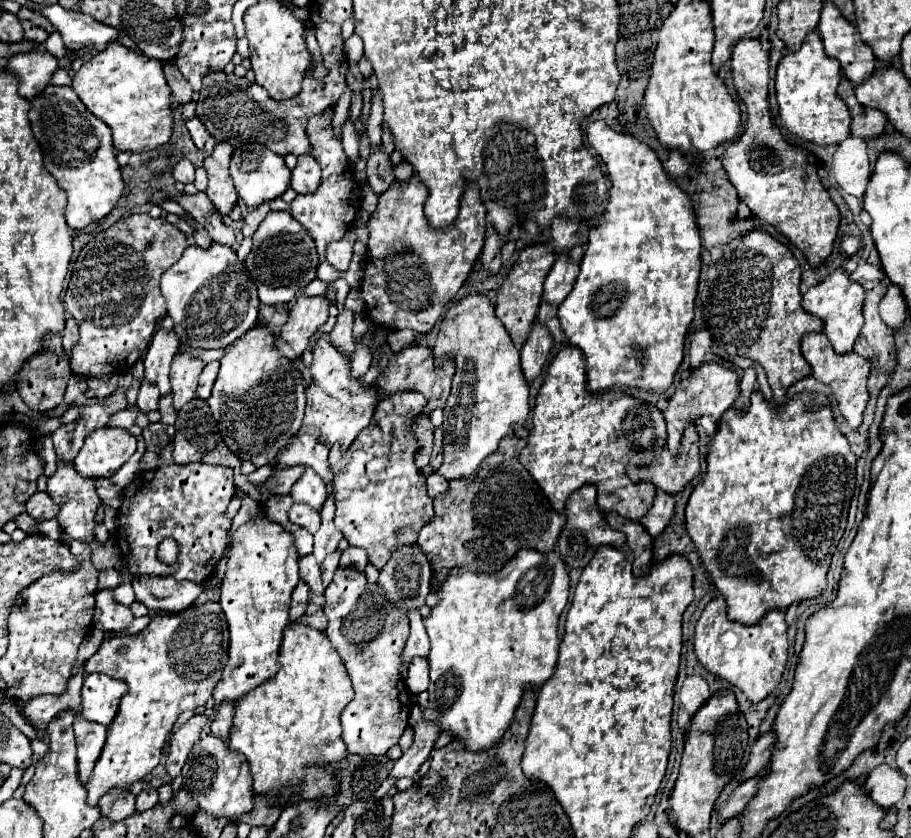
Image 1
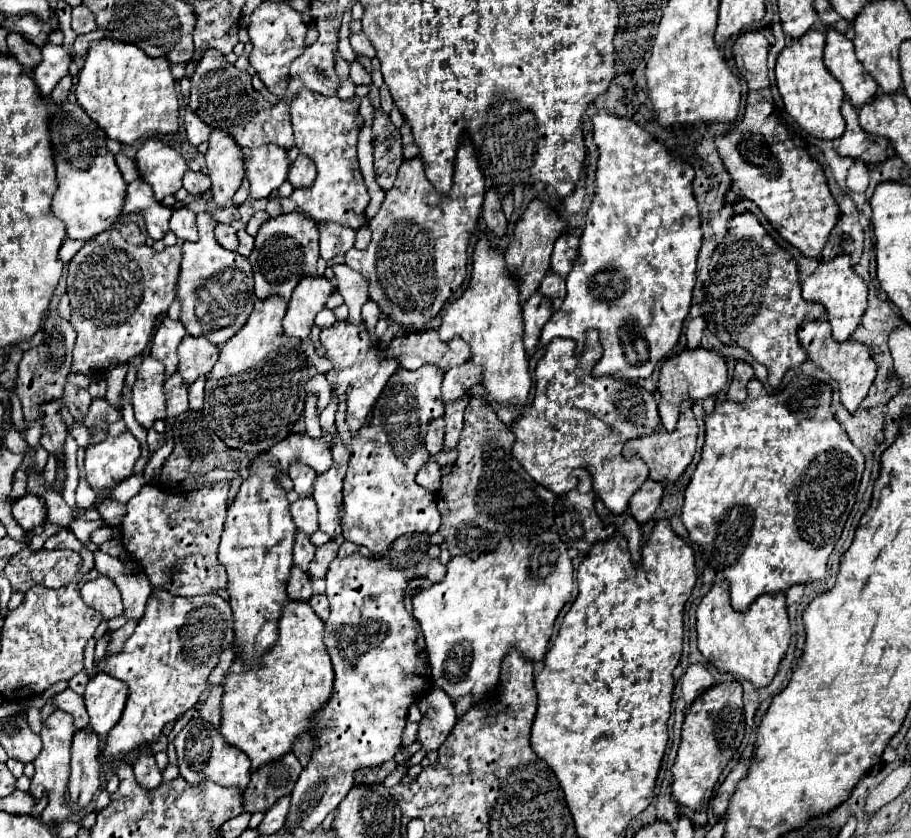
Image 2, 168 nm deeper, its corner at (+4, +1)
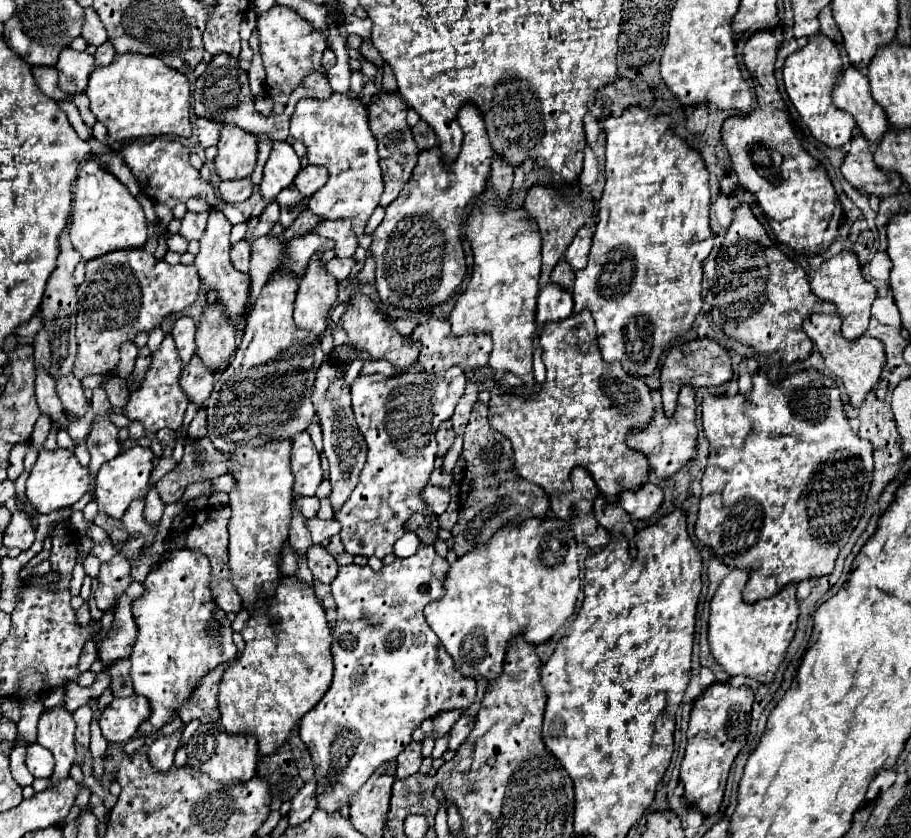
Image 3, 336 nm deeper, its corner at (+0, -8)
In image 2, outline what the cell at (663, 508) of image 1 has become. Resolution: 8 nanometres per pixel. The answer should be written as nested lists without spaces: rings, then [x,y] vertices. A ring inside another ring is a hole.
[[[647,479],[641,485],[641,489],[629,499],[629,513],[635,517],[637,523],[643,525],[653,517],[655,509],[661,503],[661,497],[663,497],[663,485]]]

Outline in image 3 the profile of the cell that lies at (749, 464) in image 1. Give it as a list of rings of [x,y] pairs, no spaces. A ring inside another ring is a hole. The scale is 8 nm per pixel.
[[[799,370],[793,372],[785,378],[781,378],[779,382],[771,384],[771,380],[767,378],[767,374],[757,372],[753,376],[753,390],[751,396],[721,396],[721,394],[705,394],[703,396],[703,432],[709,440],[709,464],[703,472],[703,480],[701,480],[701,502],[699,502],[699,518],[695,524],[695,536],[699,538],[699,542],[711,546],[717,554],[717,558],[721,558],[729,568],[751,568],[751,580],[745,586],[745,600],[747,602],[757,602],[763,598],[769,598],[773,594],[777,594],[785,584],[799,584],[805,578],[819,578],[825,574],[833,572],[835,560],[839,550],[847,544],[851,532],[855,530],[857,522],[863,516],[865,510],[865,500],[869,494],[869,486],[871,486],[871,478],[873,478],[873,446],[871,442],[859,438],[845,416],[843,410],[843,402],[841,402],[841,394],[839,394],[839,386],[837,382],[827,376],[821,374],[819,370]]]

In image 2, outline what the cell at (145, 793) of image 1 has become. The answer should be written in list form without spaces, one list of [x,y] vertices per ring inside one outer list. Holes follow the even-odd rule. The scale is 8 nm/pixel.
[[[141,755],[137,759],[137,763],[133,765],[133,771],[135,771],[135,779],[139,783],[139,787],[145,787],[145,789],[155,789],[157,785],[161,785],[161,771],[157,769],[155,765],[155,759],[149,757],[149,755]]]

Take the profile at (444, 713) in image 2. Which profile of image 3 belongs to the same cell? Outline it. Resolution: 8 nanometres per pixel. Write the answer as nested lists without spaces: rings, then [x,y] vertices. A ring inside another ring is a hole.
[[[463,716],[453,728],[451,728],[451,736],[449,736],[449,748],[451,750],[457,750],[463,740],[469,736],[469,732],[473,730],[473,724],[475,724],[475,716]]]

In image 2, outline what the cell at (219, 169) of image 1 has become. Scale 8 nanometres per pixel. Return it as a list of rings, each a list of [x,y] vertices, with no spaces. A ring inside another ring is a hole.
[[[215,129],[211,133],[205,161],[207,161],[207,175],[211,179],[211,195],[219,207],[231,201],[231,197],[235,195],[245,177],[241,165],[243,157],[245,155],[241,147],[225,131]]]

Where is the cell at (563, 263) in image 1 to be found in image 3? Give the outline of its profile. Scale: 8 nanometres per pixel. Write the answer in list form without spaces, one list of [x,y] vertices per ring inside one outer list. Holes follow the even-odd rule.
[[[583,226],[577,236],[573,238],[571,246],[565,252],[567,262],[571,264],[573,270],[581,270],[587,264],[587,256],[589,256],[589,248],[591,248],[591,238],[593,238],[593,226]]]

